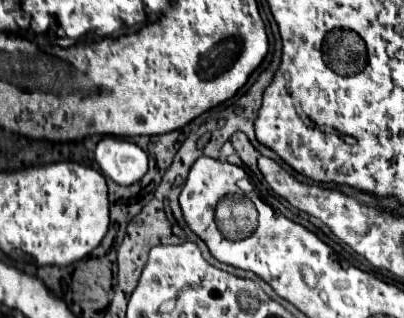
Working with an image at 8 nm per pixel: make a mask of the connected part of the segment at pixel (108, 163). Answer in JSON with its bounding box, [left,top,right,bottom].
[95,138,147,186]

